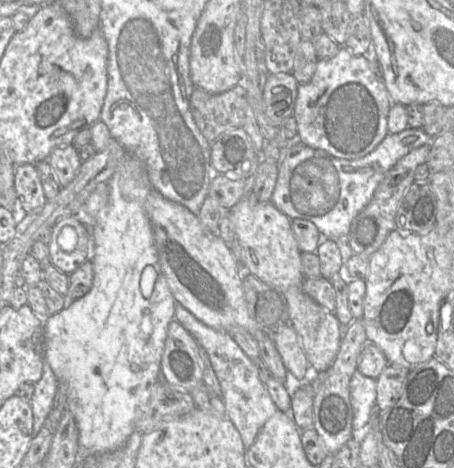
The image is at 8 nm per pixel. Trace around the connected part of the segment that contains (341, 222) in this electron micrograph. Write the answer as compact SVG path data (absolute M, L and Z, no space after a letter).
M408 127L399 133L388 133L371 153L355 160L339 159L294 141L287 148L279 148L282 159L270 201L291 220L305 219L315 224L323 238L346 240L351 223L369 204L385 174L413 149L431 146L432 140L423 129Z

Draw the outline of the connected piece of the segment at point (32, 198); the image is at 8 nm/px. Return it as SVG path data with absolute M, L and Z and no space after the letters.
M33 164L15 166L14 186L18 198L18 212L34 212L47 201L38 171Z

